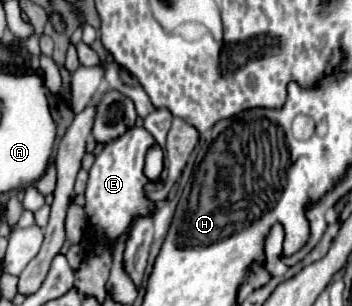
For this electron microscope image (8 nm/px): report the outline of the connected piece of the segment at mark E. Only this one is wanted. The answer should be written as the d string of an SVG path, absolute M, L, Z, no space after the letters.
M133 126L123 136L109 142L95 158L85 190L85 210L89 214L89 224L97 230L91 238L99 244L115 244L117 236L129 230L129 222L135 214L149 216L155 212L155 206L143 196L143 186L147 184L143 176L143 156L151 144L155 144L153 136L143 126Z

